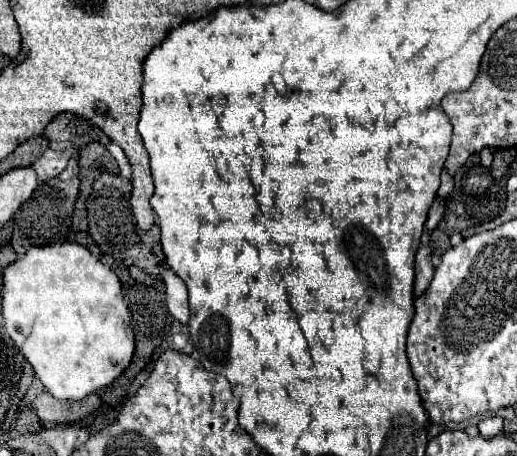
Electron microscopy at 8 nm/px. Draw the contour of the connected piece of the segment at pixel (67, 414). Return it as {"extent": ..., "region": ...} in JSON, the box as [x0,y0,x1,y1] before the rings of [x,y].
{"extent":[34,393,100,423],"region":[[[40,393],[36,397],[34,409],[40,419],[54,421],[54,423],[74,423],[90,415],[96,407],[100,407],[100,397],[92,393],[82,401],[58,401],[50,393]]]}

